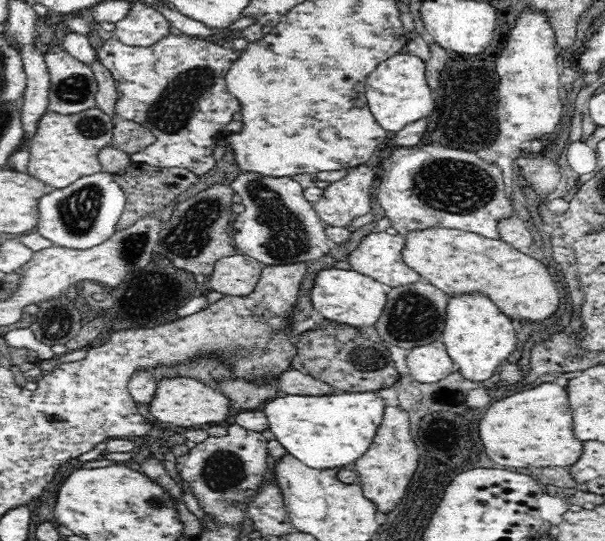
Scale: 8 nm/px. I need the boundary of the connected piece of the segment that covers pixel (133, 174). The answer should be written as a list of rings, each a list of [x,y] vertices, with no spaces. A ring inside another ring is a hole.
[[[147,164],[133,165],[126,170],[113,175],[114,182],[122,189],[126,197],[126,205],[117,228],[130,227],[143,215],[161,212],[169,203],[183,192],[186,192],[199,180],[191,171],[185,168],[159,168]]]

